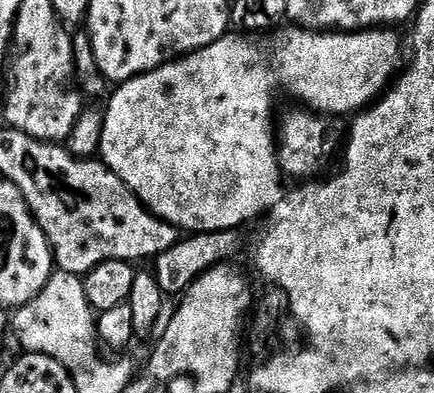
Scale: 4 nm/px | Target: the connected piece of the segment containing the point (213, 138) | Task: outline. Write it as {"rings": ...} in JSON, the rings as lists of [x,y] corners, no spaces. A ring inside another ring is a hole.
{"rings":[[[285,25],[280,29],[274,30],[272,33],[262,34],[260,37],[254,37],[249,33],[226,33],[222,39],[215,41],[211,45],[207,45],[203,49],[193,51],[190,55],[182,55],[180,59],[172,59],[171,62],[165,63],[162,67],[156,67],[151,69],[147,73],[142,75],[136,75],[131,81],[120,84],[116,88],[117,91],[109,99],[109,104],[103,107],[104,119],[102,121],[102,139],[100,146],[100,154],[103,156],[103,162],[109,170],[114,171],[120,179],[125,182],[126,185],[131,189],[131,193],[141,202],[148,211],[153,215],[158,215],[163,221],[167,221],[172,227],[180,229],[185,233],[200,233],[203,231],[232,231],[234,229],[244,228],[244,223],[252,221],[256,215],[264,216],[266,213],[272,211],[273,206],[281,200],[283,194],[283,176],[281,173],[281,166],[277,163],[277,148],[275,146],[275,115],[273,119],[273,102],[277,99],[277,94],[282,91],[285,95],[290,95],[293,99],[298,99],[298,104],[304,105],[312,111],[318,113],[324,113],[330,117],[341,117],[344,116],[344,111],[353,111],[352,113],[364,112],[367,104],[370,102],[369,99],[369,67],[393,67],[397,63],[397,35],[393,29],[370,29],[367,31],[306,31],[305,28],[296,25]]]}

